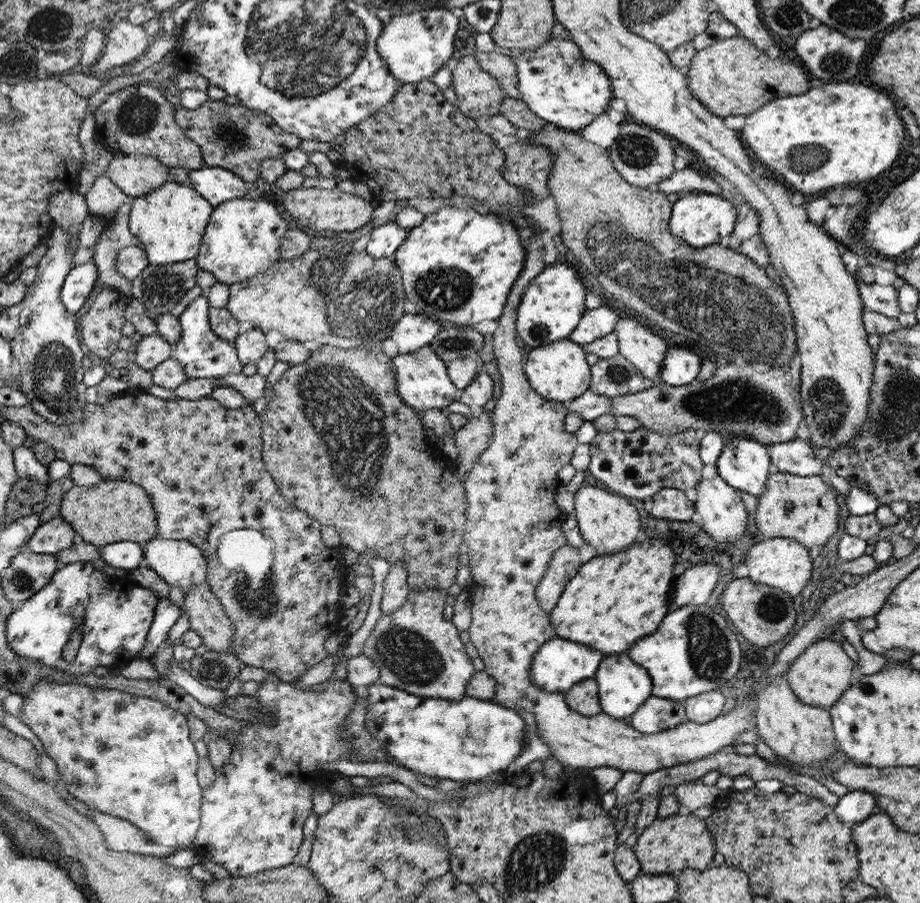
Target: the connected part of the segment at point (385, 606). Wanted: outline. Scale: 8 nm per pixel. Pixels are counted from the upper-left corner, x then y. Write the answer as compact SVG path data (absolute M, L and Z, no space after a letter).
M403 562L392 564L383 584L384 593L381 599L381 611L390 615L405 605L411 588L408 583L408 572Z

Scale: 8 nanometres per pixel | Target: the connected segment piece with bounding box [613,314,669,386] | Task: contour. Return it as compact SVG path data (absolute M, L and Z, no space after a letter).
M618 314L613 332L618 339L619 353L636 365L649 385L662 385L659 374L669 347L666 341L656 335L654 329L639 318L626 315L620 317Z

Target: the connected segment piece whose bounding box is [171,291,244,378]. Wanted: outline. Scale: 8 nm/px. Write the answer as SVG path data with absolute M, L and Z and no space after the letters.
M204 291L191 294L191 300L178 318L181 337L173 345L171 358L181 361L192 378L222 378L227 374L241 373L244 364L240 361L236 345L230 345L228 340L222 340L213 331L209 321L209 307L209 297Z

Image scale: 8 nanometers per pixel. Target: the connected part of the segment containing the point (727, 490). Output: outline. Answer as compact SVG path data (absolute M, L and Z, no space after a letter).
M718 475L712 479L702 479L696 487L698 499L695 502L695 515L699 525L716 542L736 542L744 536L748 526L746 508L742 502L742 496L736 492L736 488L728 481L722 480Z

